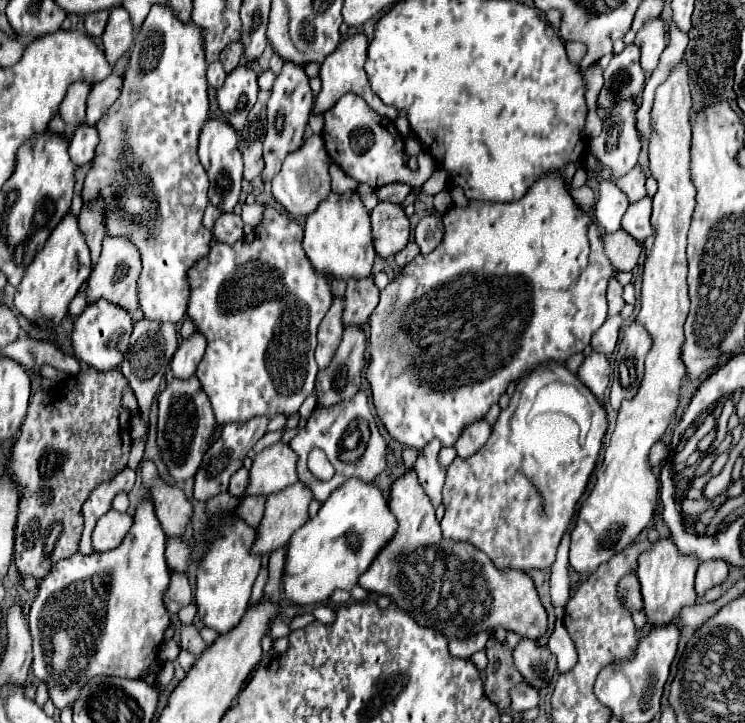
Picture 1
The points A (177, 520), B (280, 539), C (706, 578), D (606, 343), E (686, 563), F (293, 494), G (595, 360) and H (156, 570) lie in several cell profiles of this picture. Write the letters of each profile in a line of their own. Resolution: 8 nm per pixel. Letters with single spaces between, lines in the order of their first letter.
A
B F
C
D
E
G
H

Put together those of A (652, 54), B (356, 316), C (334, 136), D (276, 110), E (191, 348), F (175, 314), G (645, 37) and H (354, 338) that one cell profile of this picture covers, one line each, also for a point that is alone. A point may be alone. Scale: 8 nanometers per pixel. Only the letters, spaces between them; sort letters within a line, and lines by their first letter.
A G
B
C
D
E
F
H

